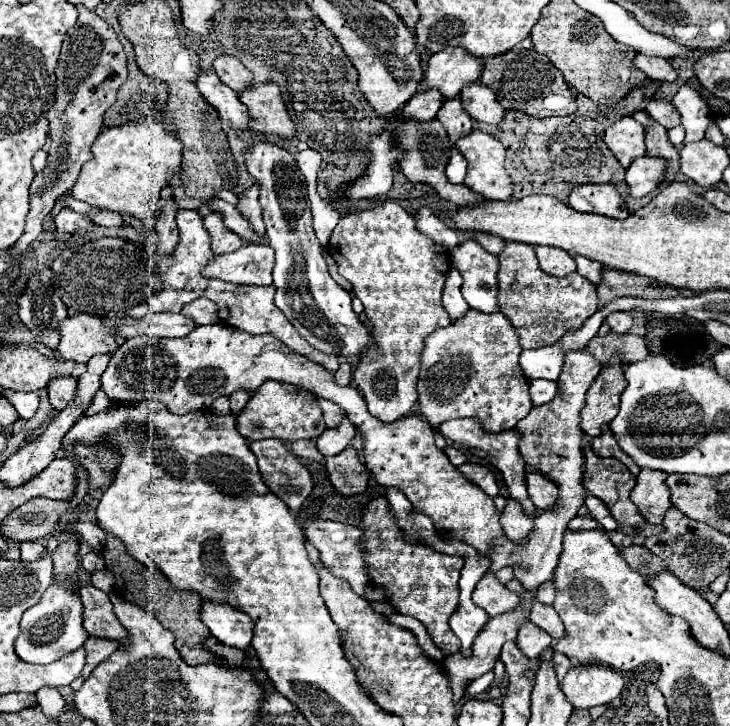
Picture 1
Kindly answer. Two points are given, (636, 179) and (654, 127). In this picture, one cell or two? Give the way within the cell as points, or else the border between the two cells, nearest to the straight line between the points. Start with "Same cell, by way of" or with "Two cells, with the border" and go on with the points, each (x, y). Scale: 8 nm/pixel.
Two cells, with the border (646, 153), (652, 154), (653, 156), (662, 156), (663, 158), (666, 158), (668, 160), (667, 171), (665, 172), (665, 181)

